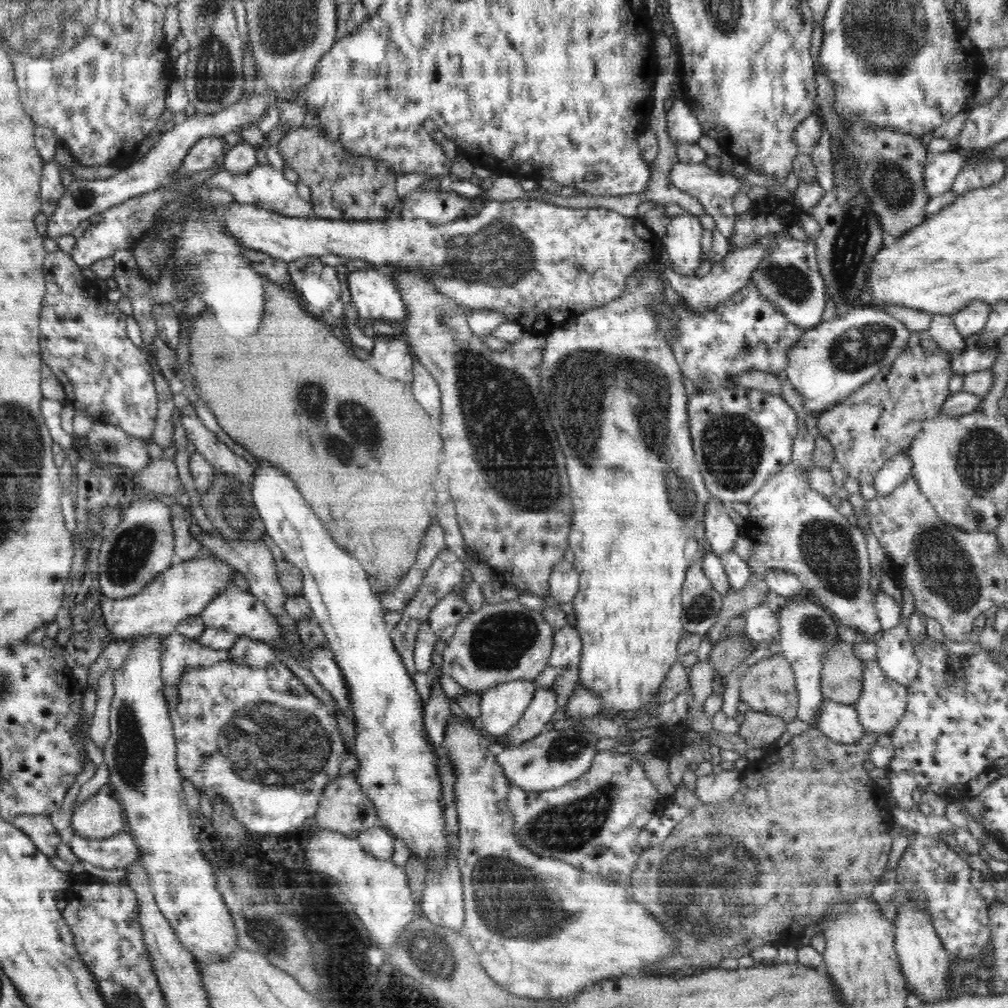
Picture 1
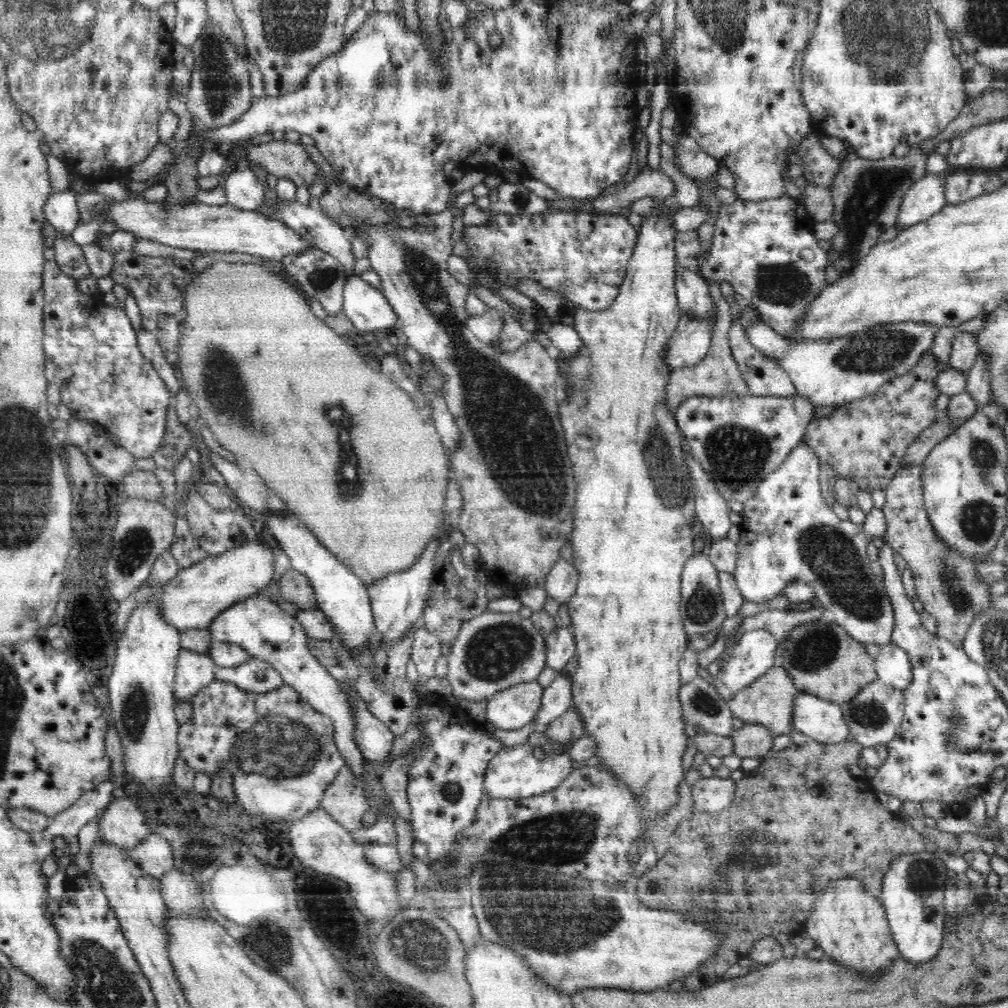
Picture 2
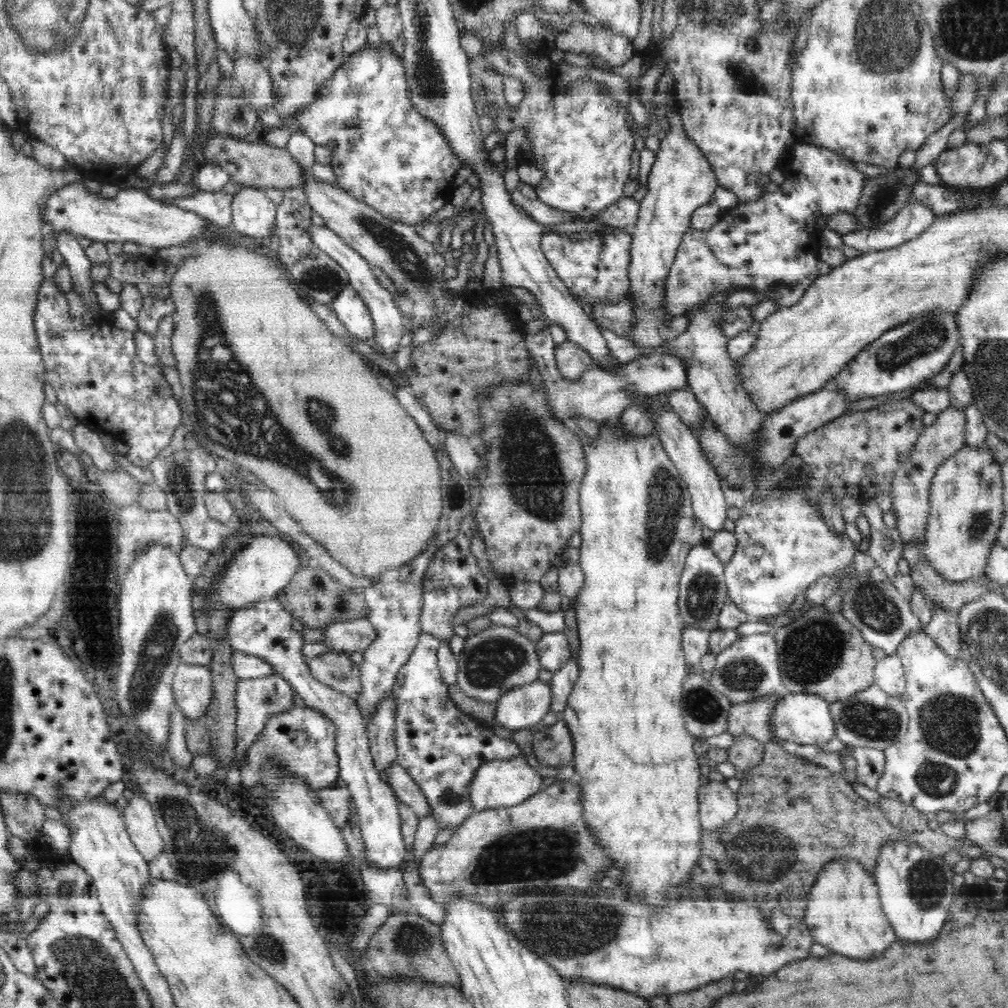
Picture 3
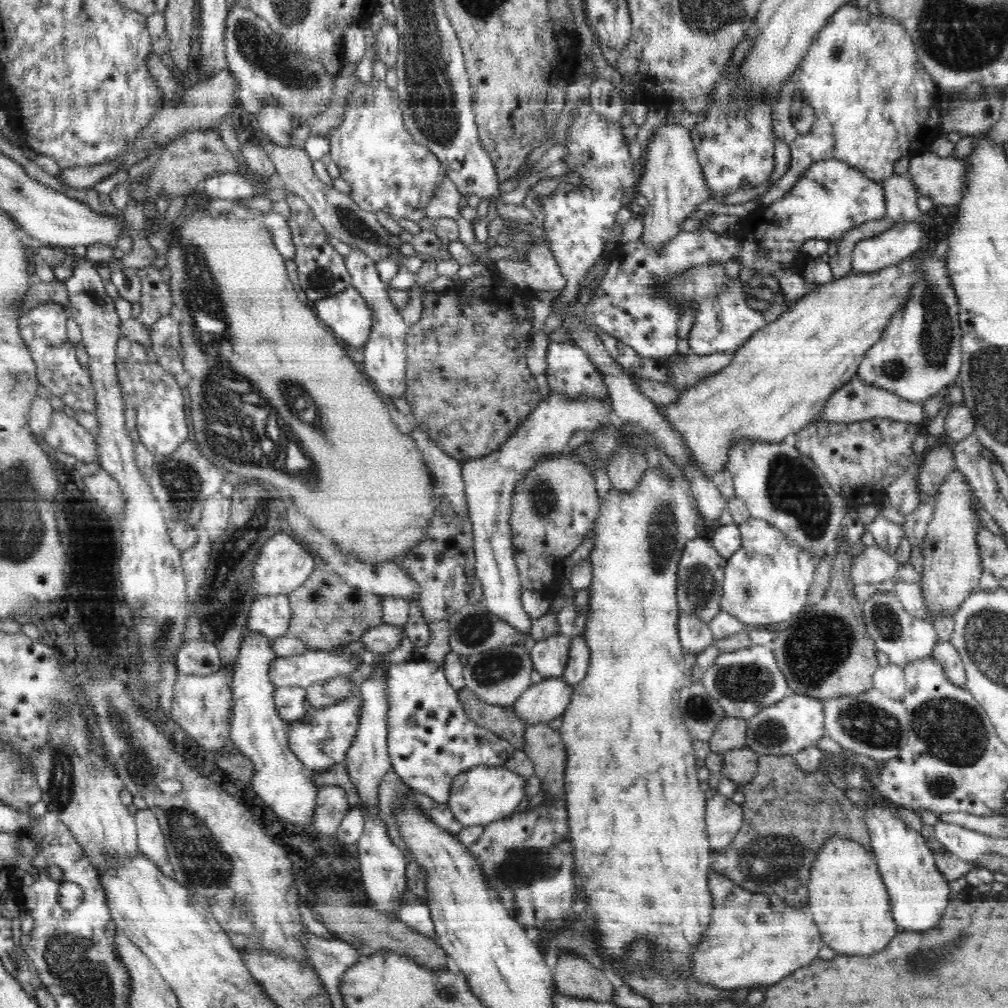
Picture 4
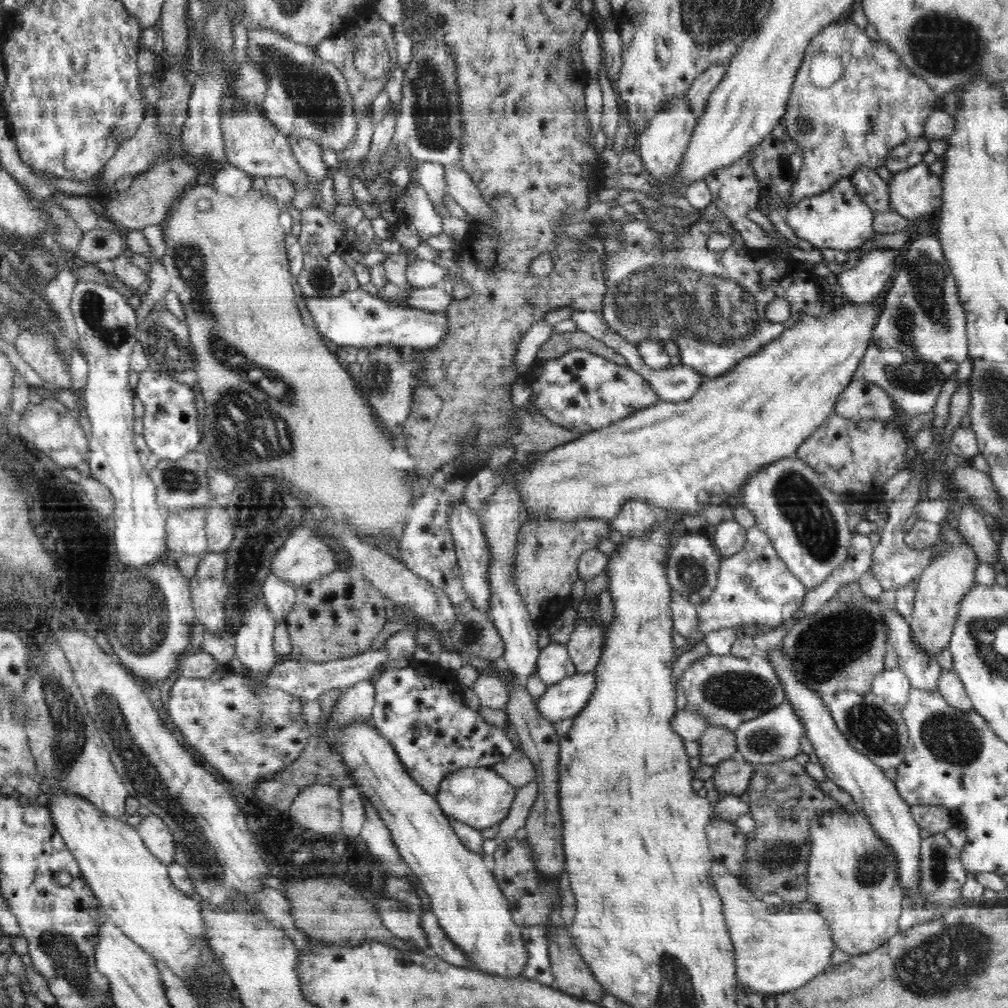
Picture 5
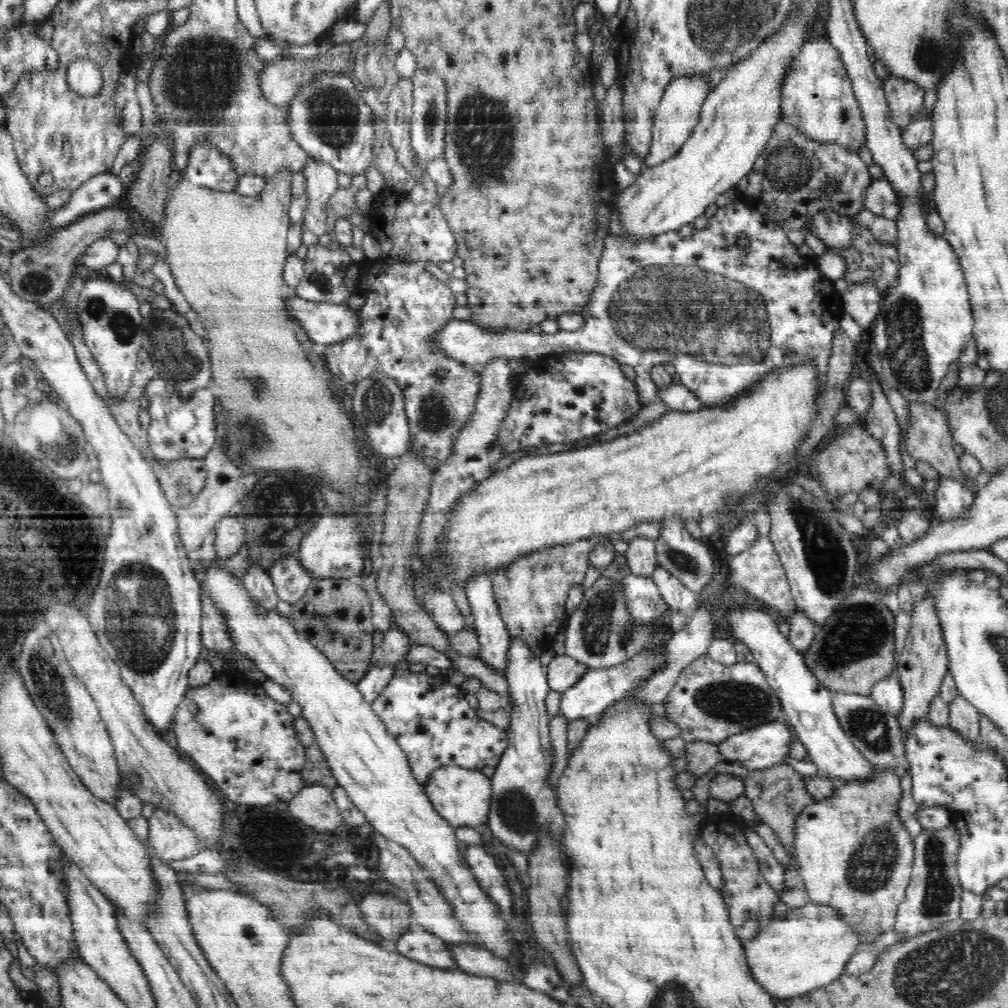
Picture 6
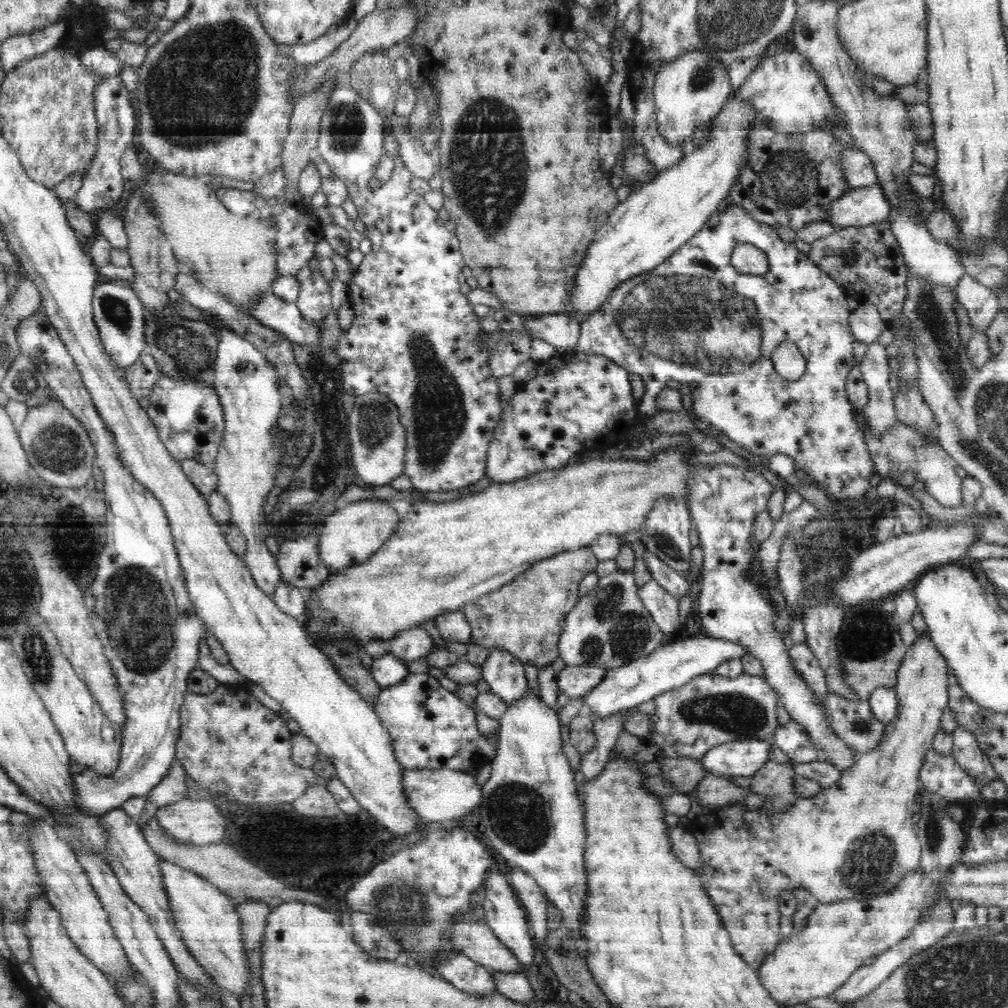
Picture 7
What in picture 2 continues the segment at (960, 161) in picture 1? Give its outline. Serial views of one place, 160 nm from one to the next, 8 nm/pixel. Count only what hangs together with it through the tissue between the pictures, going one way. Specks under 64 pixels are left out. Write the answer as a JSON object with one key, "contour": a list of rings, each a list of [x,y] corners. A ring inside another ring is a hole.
{"contour":[[[951,170],[944,174],[924,174],[906,194],[901,202],[896,229],[900,232],[912,228],[938,214],[946,206],[945,179]]]}

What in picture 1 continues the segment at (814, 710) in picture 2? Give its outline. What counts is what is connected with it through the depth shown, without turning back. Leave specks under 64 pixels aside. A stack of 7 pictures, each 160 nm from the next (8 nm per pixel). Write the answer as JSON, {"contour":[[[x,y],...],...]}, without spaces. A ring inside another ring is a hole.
{"contour":[[[825,700],[816,716],[816,729],[825,737],[842,744],[854,744],[866,734],[854,705]]]}

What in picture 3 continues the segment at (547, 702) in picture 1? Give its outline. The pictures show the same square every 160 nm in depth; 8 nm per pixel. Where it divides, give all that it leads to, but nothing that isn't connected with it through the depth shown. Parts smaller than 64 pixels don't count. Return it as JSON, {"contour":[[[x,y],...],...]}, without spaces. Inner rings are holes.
{"contour":[[[578,656],[571,657],[560,668],[560,671],[553,674],[549,682],[550,690],[552,690],[552,706],[549,708],[550,713],[561,715],[564,709],[566,709],[568,698],[580,674],[578,659]]]}

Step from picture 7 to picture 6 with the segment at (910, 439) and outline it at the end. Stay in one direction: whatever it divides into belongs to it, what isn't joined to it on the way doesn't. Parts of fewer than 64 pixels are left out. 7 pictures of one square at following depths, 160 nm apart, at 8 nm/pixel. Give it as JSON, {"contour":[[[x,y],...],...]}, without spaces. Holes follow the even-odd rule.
{"contour":[[[940,475],[939,481],[939,485],[934,490],[933,511],[941,520],[956,520],[972,506],[975,496],[967,486],[957,480]]]}

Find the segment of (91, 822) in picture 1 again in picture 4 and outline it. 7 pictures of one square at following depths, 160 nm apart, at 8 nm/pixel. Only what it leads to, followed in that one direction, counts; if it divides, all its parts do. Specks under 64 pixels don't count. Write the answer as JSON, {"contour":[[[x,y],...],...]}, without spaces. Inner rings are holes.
{"contour":[[[138,809],[134,817],[139,852],[158,865],[168,862],[166,837],[157,816],[150,809]]]}

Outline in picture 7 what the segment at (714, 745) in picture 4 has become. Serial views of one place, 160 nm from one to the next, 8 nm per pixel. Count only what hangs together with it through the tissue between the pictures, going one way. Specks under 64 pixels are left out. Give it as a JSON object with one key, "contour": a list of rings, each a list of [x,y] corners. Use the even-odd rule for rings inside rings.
{"contour":[[[665,758],[659,763],[662,766],[662,777],[672,781],[678,793],[691,794],[698,782],[708,775],[701,760]]]}

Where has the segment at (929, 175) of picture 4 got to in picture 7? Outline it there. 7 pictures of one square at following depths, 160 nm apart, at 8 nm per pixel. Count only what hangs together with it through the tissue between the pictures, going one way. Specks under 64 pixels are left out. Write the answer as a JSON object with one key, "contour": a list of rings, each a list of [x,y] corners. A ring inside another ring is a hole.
{"contour":[[[878,185],[870,188],[849,190],[842,197],[832,200],[829,218],[824,222],[835,225],[836,229],[867,227],[888,220],[890,203],[883,189]]]}

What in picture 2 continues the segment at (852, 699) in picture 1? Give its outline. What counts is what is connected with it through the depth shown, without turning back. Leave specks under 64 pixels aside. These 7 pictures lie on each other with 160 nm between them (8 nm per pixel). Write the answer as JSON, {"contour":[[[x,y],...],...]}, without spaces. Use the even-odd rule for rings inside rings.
{"contour":[[[827,617],[798,626],[780,646],[783,646],[785,663],[780,668],[789,673],[797,689],[838,705],[848,704],[878,676],[875,658],[868,655],[866,646],[852,639],[844,628]]]}

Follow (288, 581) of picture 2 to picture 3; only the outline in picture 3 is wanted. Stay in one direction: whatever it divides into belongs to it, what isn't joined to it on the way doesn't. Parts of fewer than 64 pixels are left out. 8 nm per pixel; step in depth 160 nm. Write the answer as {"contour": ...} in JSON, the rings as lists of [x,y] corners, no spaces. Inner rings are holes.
{"contour":[[[314,564],[300,567],[282,592],[288,600],[291,614],[298,618],[303,626],[312,629],[324,630],[332,622],[367,616],[366,599],[362,593],[356,593]]]}

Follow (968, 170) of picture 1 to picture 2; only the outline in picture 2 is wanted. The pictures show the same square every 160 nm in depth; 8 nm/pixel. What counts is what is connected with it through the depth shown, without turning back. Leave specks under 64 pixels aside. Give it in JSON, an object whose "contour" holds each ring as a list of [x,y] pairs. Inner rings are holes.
{"contour":[[[953,171],[945,179],[946,202],[960,204],[972,197],[996,192],[1001,186],[998,171]]]}

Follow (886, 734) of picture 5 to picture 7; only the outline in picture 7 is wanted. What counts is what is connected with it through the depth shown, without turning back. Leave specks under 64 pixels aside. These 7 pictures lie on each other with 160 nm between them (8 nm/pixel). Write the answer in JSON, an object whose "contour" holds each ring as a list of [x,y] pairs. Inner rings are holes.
{"contour":[[[829,692],[826,703],[830,727],[858,754],[866,754],[882,742],[887,724],[872,715],[868,701],[860,699],[849,702],[842,696]]]}

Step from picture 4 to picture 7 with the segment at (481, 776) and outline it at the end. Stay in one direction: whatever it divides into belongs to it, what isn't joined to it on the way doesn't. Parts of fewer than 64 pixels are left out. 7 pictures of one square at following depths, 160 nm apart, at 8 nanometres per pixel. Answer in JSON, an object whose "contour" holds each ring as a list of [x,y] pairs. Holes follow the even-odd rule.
{"contour":[[[405,770],[404,793],[408,803],[412,805],[414,813],[418,813],[424,822],[442,822],[452,824],[452,820],[470,814],[474,808],[481,804],[482,791],[480,784],[476,783],[474,773],[450,770]]]}

